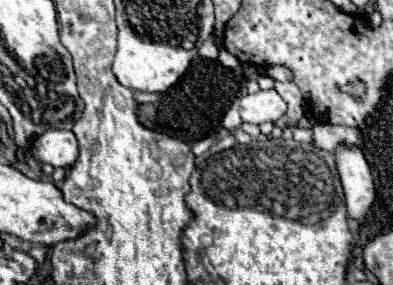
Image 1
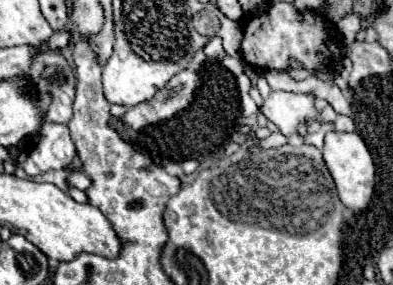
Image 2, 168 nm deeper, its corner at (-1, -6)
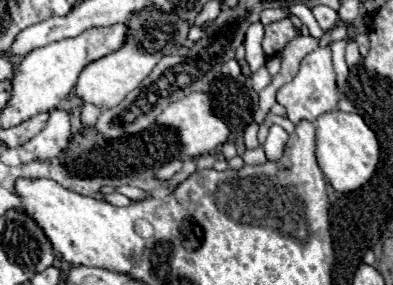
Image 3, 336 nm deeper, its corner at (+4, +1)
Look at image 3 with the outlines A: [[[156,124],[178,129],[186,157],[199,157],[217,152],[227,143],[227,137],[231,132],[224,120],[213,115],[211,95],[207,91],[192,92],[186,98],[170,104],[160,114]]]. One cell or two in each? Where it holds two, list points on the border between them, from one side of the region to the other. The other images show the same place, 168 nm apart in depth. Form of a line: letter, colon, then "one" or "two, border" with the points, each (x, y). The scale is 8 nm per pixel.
A: one

